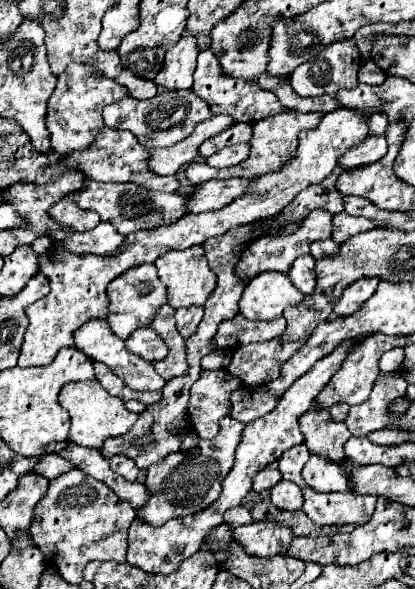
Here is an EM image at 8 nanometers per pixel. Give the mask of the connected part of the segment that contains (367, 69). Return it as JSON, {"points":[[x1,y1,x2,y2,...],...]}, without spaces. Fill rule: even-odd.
{"points":[[365,60,361,70,359,70,359,82,371,84,371,86,379,86,379,84,385,82,385,78,379,78,379,74,375,72,375,62,373,60]]}

